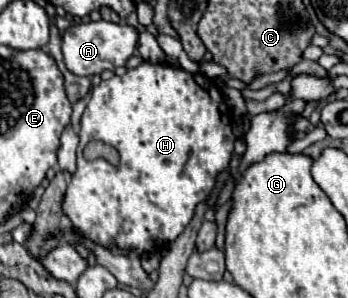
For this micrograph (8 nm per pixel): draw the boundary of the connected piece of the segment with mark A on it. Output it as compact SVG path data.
M105 20L89 22L89 24L75 24L65 30L63 34L63 60L69 72L77 76L95 76L103 70L115 70L125 66L125 62L137 50L137 30L127 24L111 24Z

